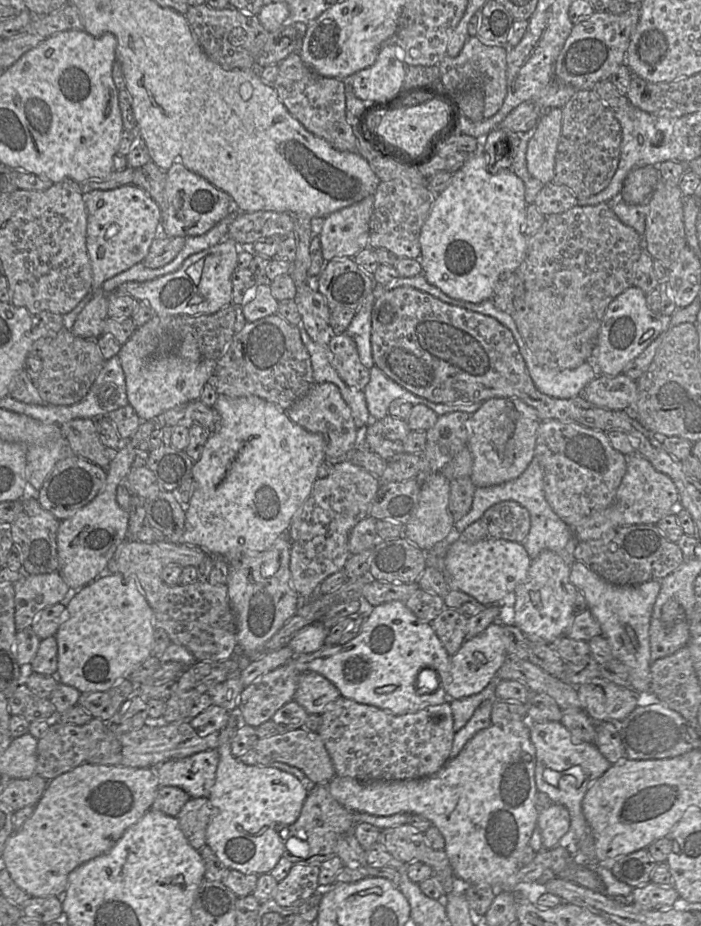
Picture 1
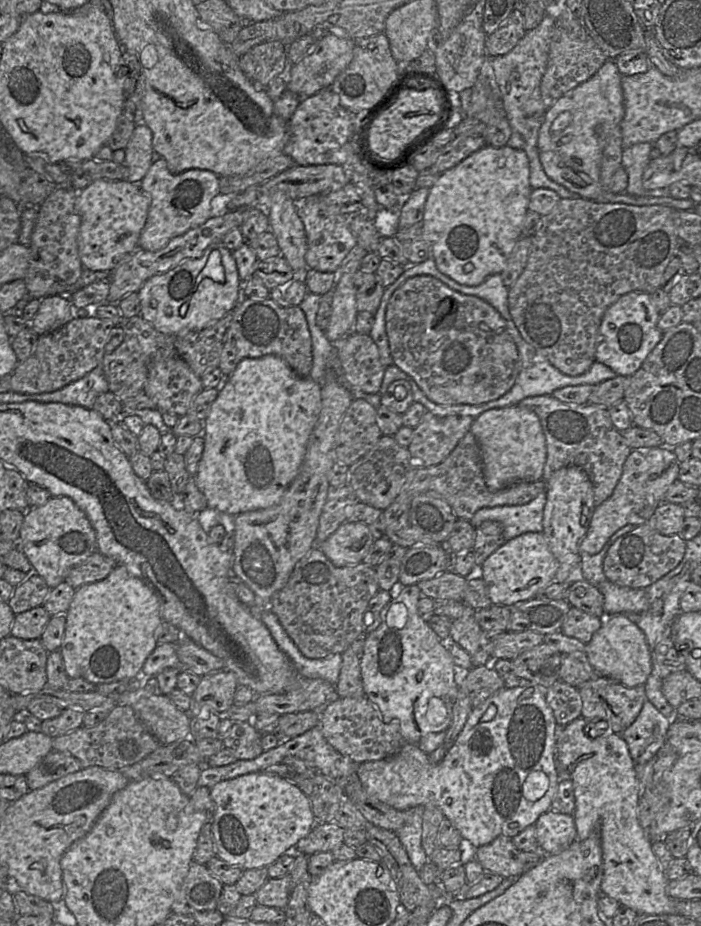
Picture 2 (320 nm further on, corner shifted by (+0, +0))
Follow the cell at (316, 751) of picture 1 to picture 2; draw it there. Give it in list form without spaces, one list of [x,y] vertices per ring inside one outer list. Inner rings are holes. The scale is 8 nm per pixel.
[[[235,722],[227,734],[220,738],[222,738],[226,748],[231,748],[235,751],[239,760],[254,759],[263,753],[262,735],[256,731],[252,722]]]

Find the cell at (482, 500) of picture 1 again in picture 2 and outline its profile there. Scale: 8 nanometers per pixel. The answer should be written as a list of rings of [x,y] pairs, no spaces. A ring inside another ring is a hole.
[[[541,492],[526,504],[481,508],[469,522],[474,528],[487,520],[501,523],[506,542],[526,532],[542,532],[545,503],[546,492]]]

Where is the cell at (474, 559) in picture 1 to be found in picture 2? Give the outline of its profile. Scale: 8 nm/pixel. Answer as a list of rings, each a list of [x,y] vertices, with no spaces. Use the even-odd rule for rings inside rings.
[[[526,532],[493,552],[478,568],[477,574],[486,584],[492,605],[516,607],[518,603],[535,598],[536,594],[549,586],[555,578],[558,561],[549,550],[542,532]]]

